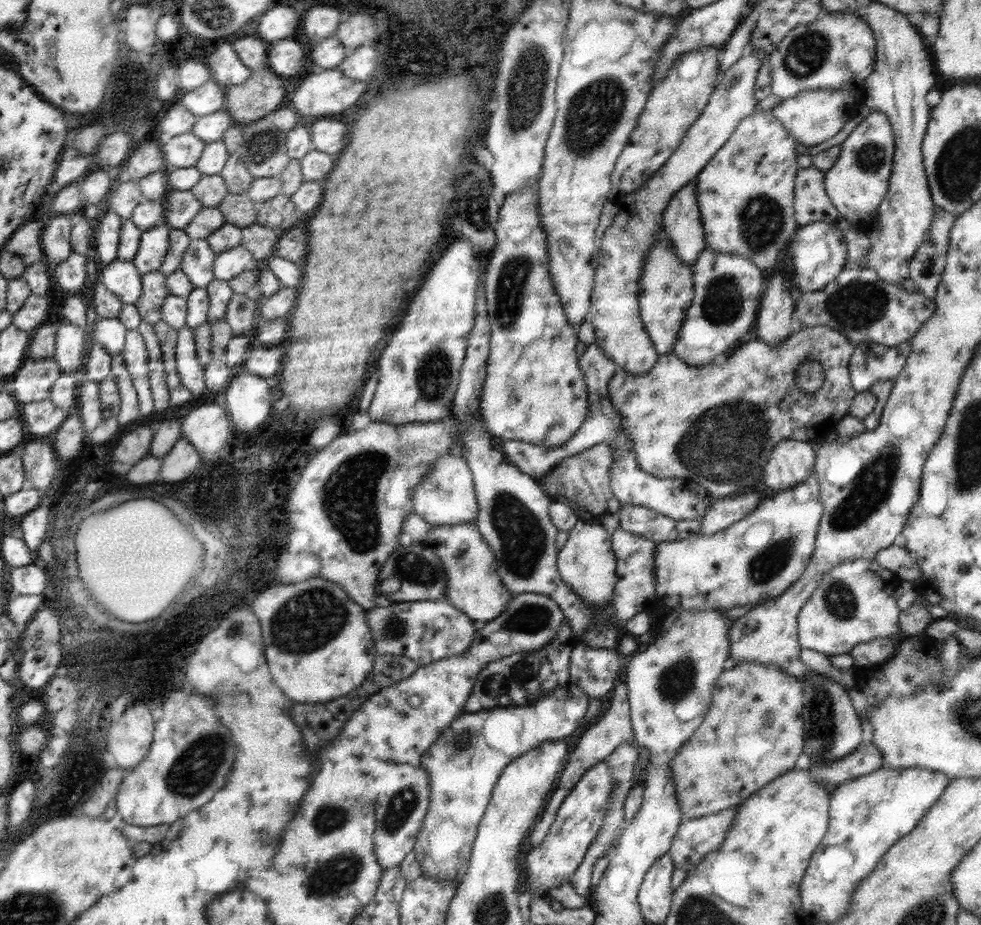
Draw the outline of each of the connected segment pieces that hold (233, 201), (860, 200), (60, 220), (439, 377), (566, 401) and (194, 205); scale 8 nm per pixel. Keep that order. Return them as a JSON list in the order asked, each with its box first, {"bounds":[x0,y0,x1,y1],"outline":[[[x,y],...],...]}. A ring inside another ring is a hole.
[{"bounds":[217,193,256,228],"outline":[[[228,193],[217,207],[222,211],[225,222],[237,228],[246,228],[256,222],[256,203],[248,198],[247,193]]]},{"bounds":[825,110,895,225],"outline":[[[864,110],[863,120],[841,144],[834,166],[825,172],[826,194],[838,213],[848,222],[859,225],[877,214],[889,189],[894,153],[895,142],[890,119],[882,112]]]},{"bounds":[41,214,73,267],"outline":[[[58,214],[41,234],[44,261],[51,267],[60,264],[73,253],[70,225],[70,216]]]},{"bounds":[367,240,480,425],"outline":[[[458,240],[428,272],[400,328],[392,334],[378,358],[380,380],[367,410],[372,421],[398,425],[426,423],[452,414],[467,340],[474,328],[480,265],[472,243]]]},{"bounds":[479,182,589,447],"outline":[[[537,182],[519,188],[499,207],[494,230],[496,238],[491,259],[485,272],[485,299],[490,323],[490,352],[487,360],[486,378],[479,396],[479,412],[483,426],[494,438],[504,441],[522,441],[545,447],[564,444],[582,426],[589,409],[584,375],[579,369],[577,353],[578,328],[566,318],[559,294],[549,273],[546,231],[539,217],[539,194]],[[532,294],[540,296],[546,310],[520,310]]]},{"bounds":[162,190,203,231],"outline":[[[169,190],[162,202],[165,209],[164,223],[171,229],[182,231],[203,207],[191,191]]]}]

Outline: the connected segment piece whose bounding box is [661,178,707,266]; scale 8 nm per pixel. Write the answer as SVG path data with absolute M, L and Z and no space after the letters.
M697 178L674 194L664 210L661 224L679 260L690 266L693 266L700 253L707 248L695 193L696 185Z

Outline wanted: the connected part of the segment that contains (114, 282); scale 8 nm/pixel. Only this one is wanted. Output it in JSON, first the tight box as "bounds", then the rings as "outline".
{"bounds":[102,259,142,305],"outline":[[[114,259],[102,269],[102,284],[113,292],[123,304],[135,305],[142,294],[142,275],[133,261]]]}

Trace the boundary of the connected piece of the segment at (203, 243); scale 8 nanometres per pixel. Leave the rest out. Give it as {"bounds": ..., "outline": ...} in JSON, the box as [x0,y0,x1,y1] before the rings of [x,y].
{"bounds":[179,239,216,288],"outline":[[[192,239],[183,254],[179,269],[195,287],[206,288],[215,279],[213,264],[216,255],[207,239]]]}

